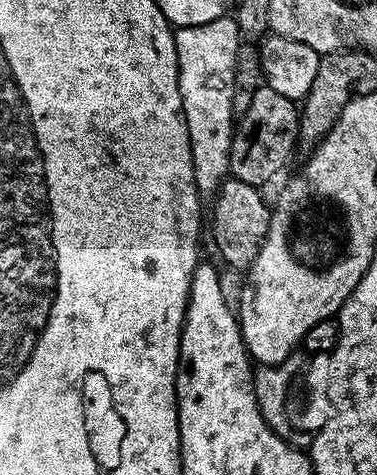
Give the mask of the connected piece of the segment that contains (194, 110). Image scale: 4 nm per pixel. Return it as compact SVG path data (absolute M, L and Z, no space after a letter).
M233 17L217 18L208 24L180 26L174 31L182 115L192 144L194 179L199 191L217 191L230 174L230 145L236 115L232 112L234 69L240 45L238 24Z

